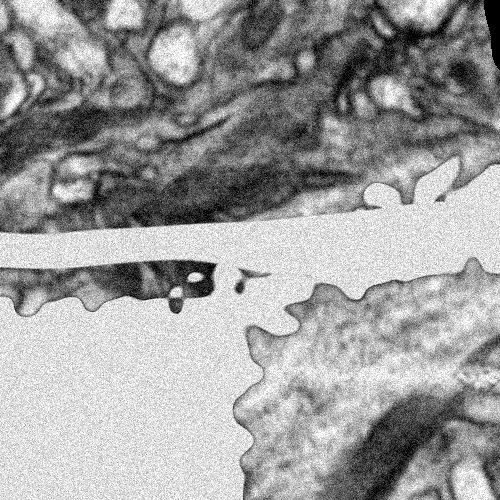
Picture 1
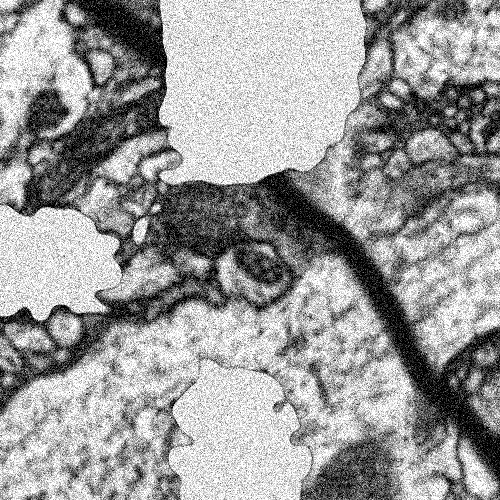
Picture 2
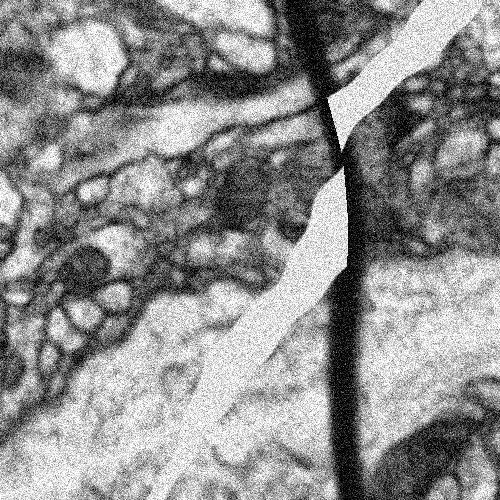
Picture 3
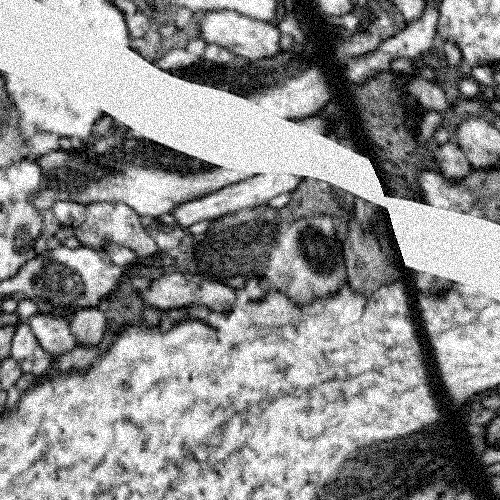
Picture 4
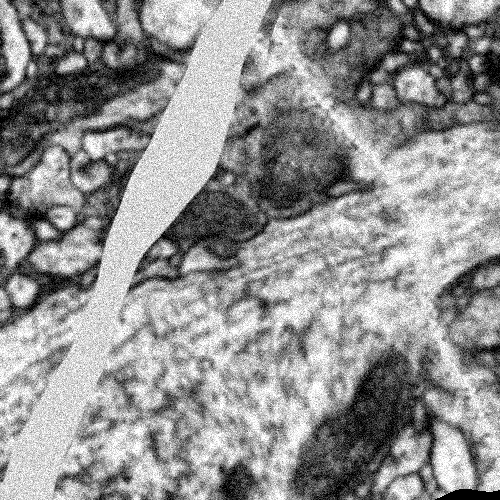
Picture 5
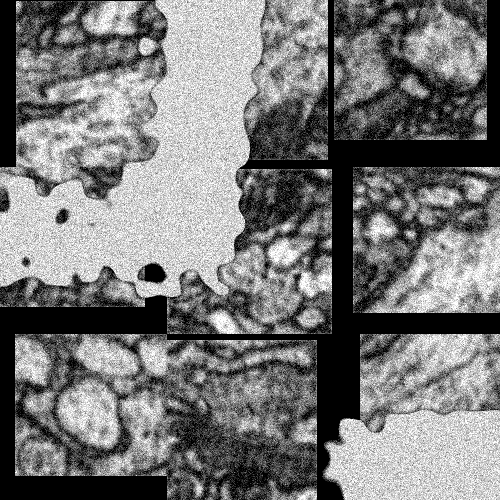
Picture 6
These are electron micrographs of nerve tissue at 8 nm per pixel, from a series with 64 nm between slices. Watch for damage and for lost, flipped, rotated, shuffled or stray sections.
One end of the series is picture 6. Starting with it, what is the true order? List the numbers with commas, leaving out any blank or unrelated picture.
6, 1, 5, 2, 4, 3

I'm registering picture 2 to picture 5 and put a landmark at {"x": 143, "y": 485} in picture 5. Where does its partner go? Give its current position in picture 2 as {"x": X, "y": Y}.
{"x": 149, "y": 492}

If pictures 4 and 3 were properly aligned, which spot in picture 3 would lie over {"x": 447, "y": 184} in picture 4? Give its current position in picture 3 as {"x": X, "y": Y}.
{"x": 415, "y": 192}

